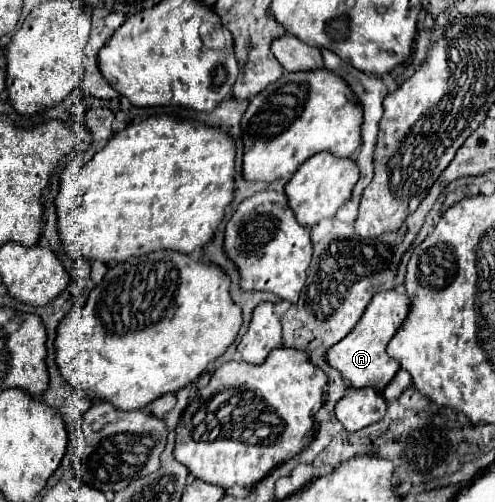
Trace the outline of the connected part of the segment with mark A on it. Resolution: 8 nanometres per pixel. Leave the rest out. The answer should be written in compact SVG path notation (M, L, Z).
M387 290L387 292L375 294L373 300L369 302L369 306L365 308L363 318L359 320L355 330L351 330L351 334L347 334L347 338L337 342L325 354L327 362L333 368L337 368L353 388L371 386L371 388L383 392L385 386L393 380L393 376L399 370L399 362L389 358L385 348L387 348L389 340L397 334L397 330L403 326L403 322L407 320L409 308L411 308L411 302L409 302L407 294L399 294L397 290Z

